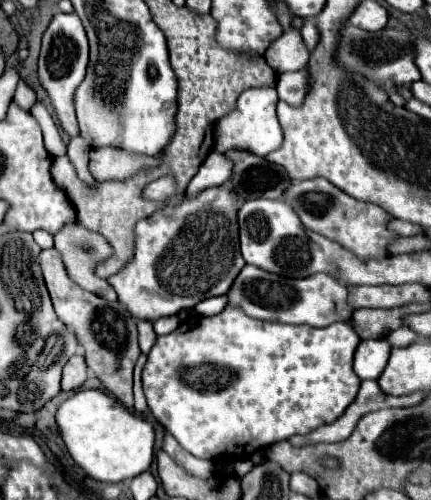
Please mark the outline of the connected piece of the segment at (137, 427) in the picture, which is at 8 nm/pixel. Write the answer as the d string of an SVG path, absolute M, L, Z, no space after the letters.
M82 389L56 411L62 441L82 471L104 483L120 483L144 473L154 459L154 427L136 411L128 411L104 391Z

